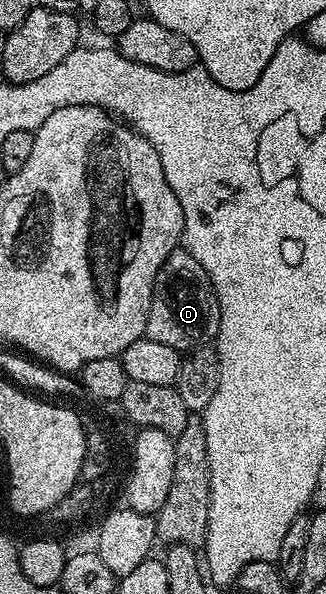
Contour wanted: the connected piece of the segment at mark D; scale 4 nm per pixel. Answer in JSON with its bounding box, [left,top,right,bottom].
[144,249,221,353]

